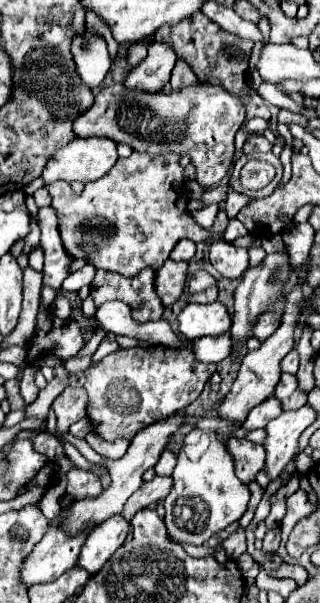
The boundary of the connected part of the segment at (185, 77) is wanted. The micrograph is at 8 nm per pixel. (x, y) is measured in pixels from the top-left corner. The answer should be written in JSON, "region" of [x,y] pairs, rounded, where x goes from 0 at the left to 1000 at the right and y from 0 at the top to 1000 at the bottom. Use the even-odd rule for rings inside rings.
{"region":[[[556,100],[556,106],[550,106],[544,116],[538,116],[538,133],[531,133],[531,139],[538,139],[538,149],[556,153],[556,149],[575,146],[575,143],[619,139],[619,129],[613,129],[606,119],[588,113],[588,106],[575,106],[569,100]]]}

